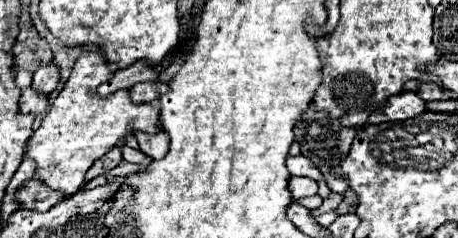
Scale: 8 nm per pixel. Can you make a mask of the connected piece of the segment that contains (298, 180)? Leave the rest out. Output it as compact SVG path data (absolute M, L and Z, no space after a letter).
M291 177L289 179L289 189L291 189L295 199L317 195L317 183L307 179L307 177Z

